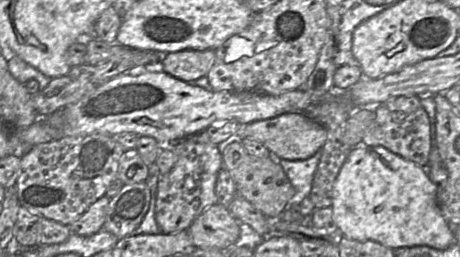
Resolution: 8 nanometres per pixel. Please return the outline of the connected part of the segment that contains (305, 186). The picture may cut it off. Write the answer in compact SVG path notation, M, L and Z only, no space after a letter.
M322 148L306 160L277 159L295 189L296 193L292 200L296 203L310 196L314 174L321 156Z

